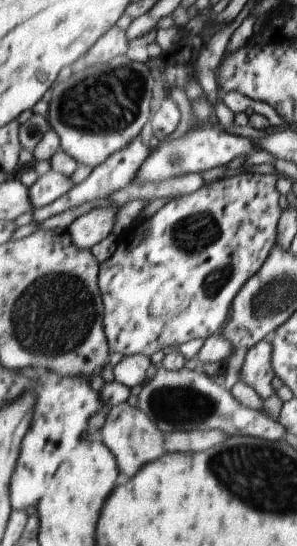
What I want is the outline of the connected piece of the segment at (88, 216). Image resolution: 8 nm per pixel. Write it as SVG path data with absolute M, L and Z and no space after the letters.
M115 204L107 205L95 208L75 219L69 226L73 243L83 251L93 249L97 243L107 239L113 231L118 209Z

